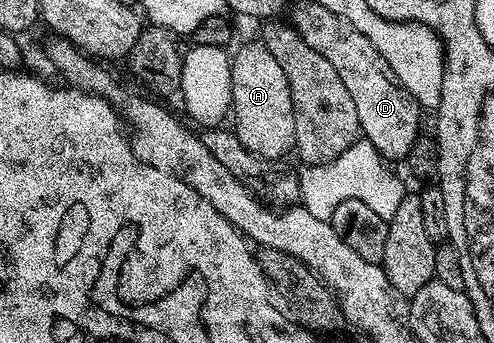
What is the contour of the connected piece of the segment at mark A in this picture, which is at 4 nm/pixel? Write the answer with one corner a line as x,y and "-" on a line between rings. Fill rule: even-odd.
260,42
245,44
231,56
231,94
233,95
233,106
231,109
232,131
236,132
239,142
251,150
251,154
262,156
265,160
280,161
280,156
292,153
295,148
295,114
291,102
291,90
287,86
287,74
275,62
271,50
267,50

